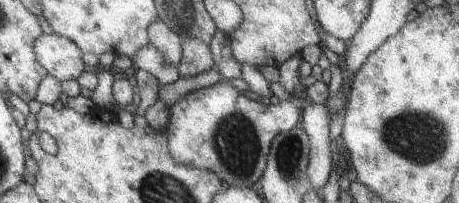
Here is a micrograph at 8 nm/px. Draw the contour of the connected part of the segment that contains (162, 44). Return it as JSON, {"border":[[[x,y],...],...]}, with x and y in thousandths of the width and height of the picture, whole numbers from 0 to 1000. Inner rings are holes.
{"border":[[[351,99],[325,143],[327,217],[353,271],[364,320],[390,320],[397,286],[399,187],[370,148]]]}

